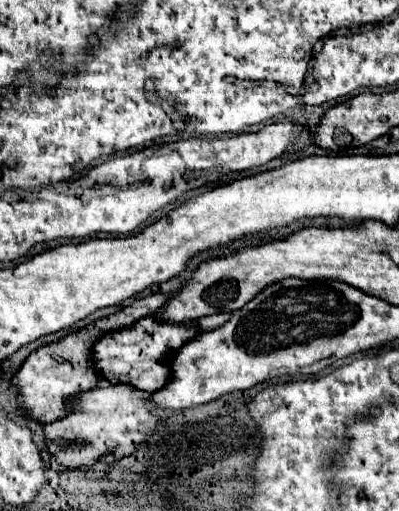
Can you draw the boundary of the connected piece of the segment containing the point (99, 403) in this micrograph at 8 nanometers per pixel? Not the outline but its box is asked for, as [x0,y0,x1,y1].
[42,385,158,469]

